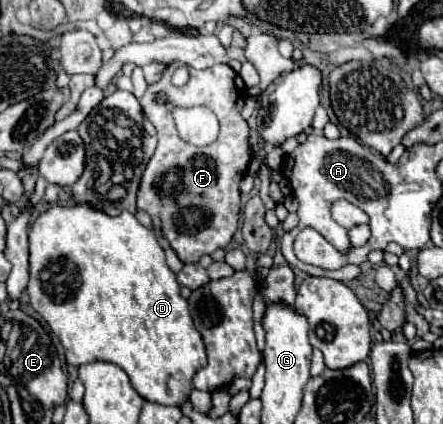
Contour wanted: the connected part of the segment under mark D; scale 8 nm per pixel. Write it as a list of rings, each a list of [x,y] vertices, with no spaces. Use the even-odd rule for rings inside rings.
[[[53,205],[47,213],[39,215],[29,231],[29,253],[31,253],[31,277],[29,277],[29,285],[27,285],[27,293],[31,299],[33,309],[49,323],[51,331],[61,339],[61,345],[65,347],[65,357],[67,363],[73,367],[85,365],[85,363],[93,363],[93,361],[107,361],[113,363],[117,367],[121,367],[127,375],[129,381],[133,385],[133,389],[151,403],[157,405],[169,405],[169,407],[181,407],[187,399],[189,393],[193,389],[191,381],[193,375],[197,373],[197,369],[205,367],[207,355],[205,355],[205,345],[203,339],[199,335],[199,331],[193,325],[193,319],[189,315],[189,305],[187,301],[179,295],[179,283],[175,279],[175,273],[167,267],[165,263],[165,253],[161,249],[161,245],[157,243],[157,237],[153,231],[149,231],[147,227],[143,227],[135,215],[131,215],[129,211],[123,211],[119,217],[109,217],[89,205],[71,205],[71,207],[59,207]]]

